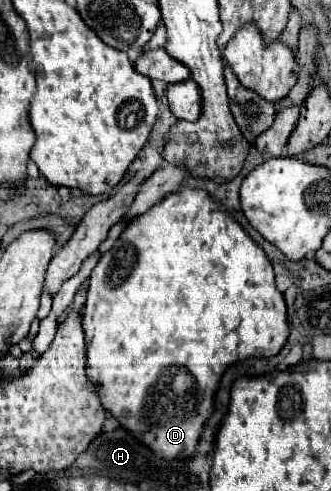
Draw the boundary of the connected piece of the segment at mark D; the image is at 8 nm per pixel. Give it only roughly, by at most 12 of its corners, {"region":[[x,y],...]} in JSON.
{"region":[[205,191],[89,277],[85,371],[167,461],[225,369],[289,337],[265,251]]}

